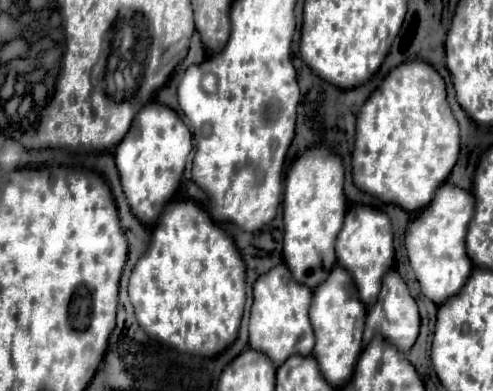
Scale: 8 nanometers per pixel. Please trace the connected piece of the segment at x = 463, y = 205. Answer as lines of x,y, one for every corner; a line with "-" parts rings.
444,183
432,203
422,209
422,213
406,229
406,249
410,265
416,273
416,279
422,287
422,293
432,299
436,305
442,305
448,297
456,295
472,271
472,261
466,253
466,229
474,215
474,197
452,185

